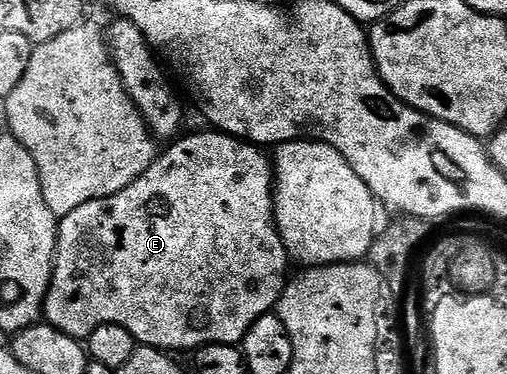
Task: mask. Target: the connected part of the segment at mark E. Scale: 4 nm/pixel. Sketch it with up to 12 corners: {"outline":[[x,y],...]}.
{"outline":[[215,130],[59,221],[43,319],[239,345],[290,257]]}

